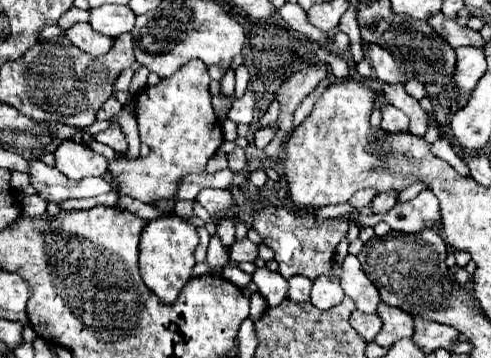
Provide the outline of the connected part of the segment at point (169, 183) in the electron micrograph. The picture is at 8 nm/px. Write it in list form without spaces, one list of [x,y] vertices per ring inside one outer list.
[[[189,61],[169,79],[161,79],[155,87],[143,87],[135,95],[135,117],[139,123],[141,143],[151,147],[147,157],[109,161],[109,173],[117,181],[121,195],[129,195],[143,203],[173,199],[177,185],[189,173],[205,173],[207,161],[223,143],[221,121],[211,107],[209,73],[203,61]]]

